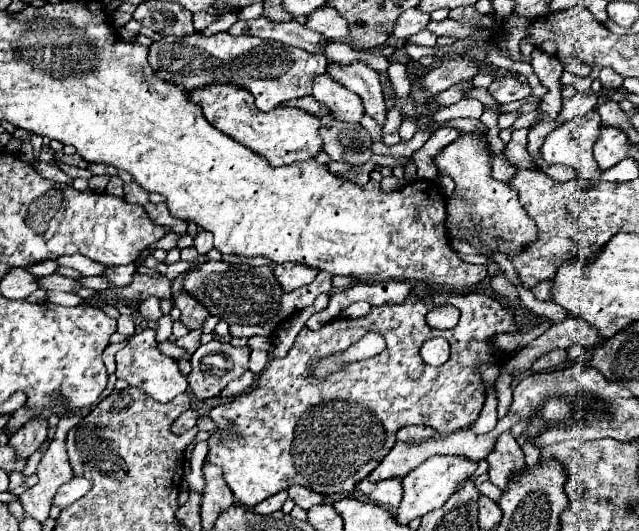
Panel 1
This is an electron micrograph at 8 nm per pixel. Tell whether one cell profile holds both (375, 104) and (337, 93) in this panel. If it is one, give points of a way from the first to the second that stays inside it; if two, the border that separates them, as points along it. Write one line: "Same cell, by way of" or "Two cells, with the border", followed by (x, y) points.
Two cells, with the border (327, 73), (333, 77), (333, 80), (339, 81), (345, 88), (361, 97), (365, 107), (365, 114)

